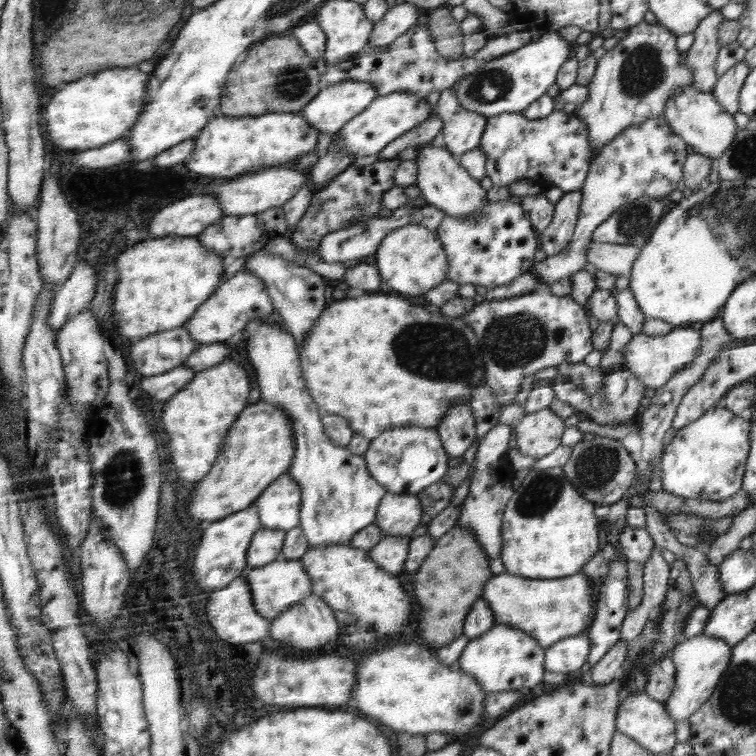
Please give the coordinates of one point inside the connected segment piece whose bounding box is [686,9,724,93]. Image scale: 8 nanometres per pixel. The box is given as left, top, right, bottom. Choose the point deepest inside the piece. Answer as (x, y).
(702, 56)

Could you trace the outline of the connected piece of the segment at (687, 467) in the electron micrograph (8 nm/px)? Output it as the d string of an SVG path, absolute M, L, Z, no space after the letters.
M724 408L708 409L698 420L694 420L675 432L675 436L669 445L665 445L662 454L662 490L670 492L682 498L700 498L720 502L728 496L732 496L742 488L746 463L749 456L749 434L751 421L744 419L734 412Z

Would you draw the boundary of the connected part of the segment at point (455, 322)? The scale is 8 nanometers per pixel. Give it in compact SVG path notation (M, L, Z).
M382 290L378 292L354 292L343 300L337 300L328 304L314 326L316 328L312 328L308 332L308 336L304 338L304 344L297 346L297 350L300 350L301 367L304 368L304 379L308 384L309 393L323 415L330 413L348 419L349 425L355 434L362 435L368 440L374 440L374 438L380 437L386 429L393 429L394 427L422 426L422 428L435 429L442 422L444 414L454 404L469 406L470 400L472 400L472 390L478 388L478 386L484 386L486 375L485 360L482 359L481 345L478 342L477 334L473 331L473 327L468 325L464 319L460 319L460 317L450 318L442 314L434 314L433 311L426 310L420 305L412 306L408 300L404 300L404 297L386 296Z

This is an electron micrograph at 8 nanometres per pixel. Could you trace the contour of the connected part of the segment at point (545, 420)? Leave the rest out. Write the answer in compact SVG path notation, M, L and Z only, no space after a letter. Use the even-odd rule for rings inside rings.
M548 407L522 417L515 430L520 453L539 459L560 446L566 426L561 415Z

